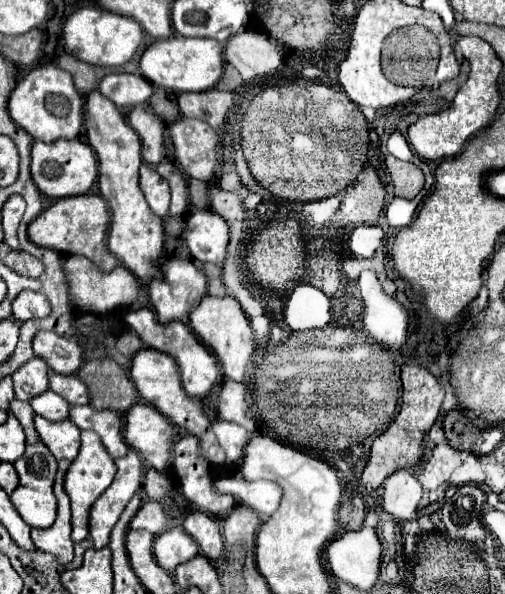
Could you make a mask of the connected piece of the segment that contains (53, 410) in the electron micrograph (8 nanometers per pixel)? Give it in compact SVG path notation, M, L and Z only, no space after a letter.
M52 390L40 394L40 398L36 396L36 400L32 400L30 404L32 404L34 412L44 416L46 420L60 422L60 420L70 418L70 404L62 396L56 396Z

